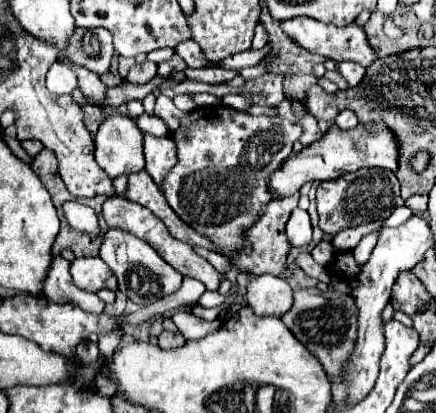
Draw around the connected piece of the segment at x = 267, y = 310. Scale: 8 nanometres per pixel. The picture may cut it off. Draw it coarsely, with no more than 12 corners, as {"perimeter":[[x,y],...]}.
{"perimeter":[[252,277],[246,299],[258,317],[282,317],[294,303],[288,281]]}

